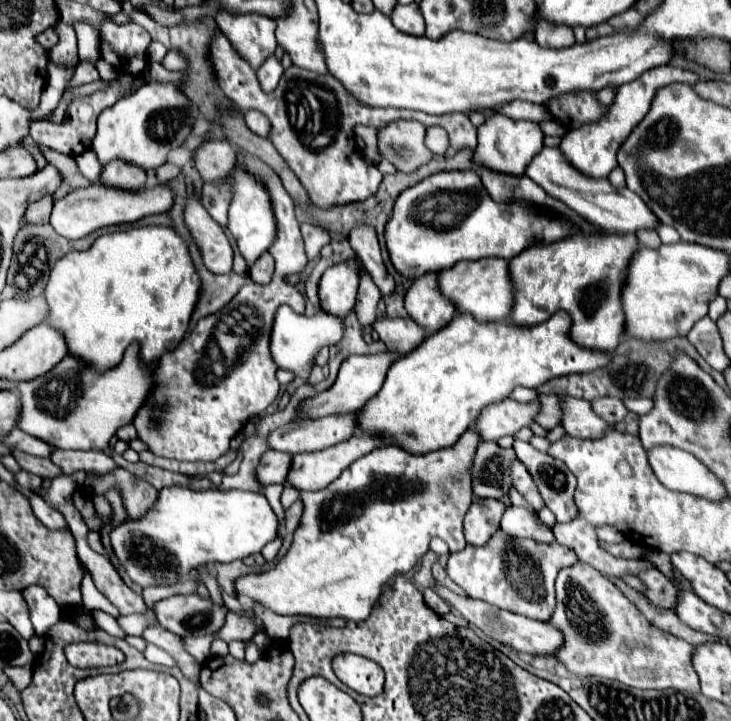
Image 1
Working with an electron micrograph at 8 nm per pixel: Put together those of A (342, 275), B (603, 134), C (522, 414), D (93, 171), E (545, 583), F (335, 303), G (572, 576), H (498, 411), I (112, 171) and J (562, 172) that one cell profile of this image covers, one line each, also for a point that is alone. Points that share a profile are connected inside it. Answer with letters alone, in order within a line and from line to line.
A F
B
C H
D
E
G
I
J

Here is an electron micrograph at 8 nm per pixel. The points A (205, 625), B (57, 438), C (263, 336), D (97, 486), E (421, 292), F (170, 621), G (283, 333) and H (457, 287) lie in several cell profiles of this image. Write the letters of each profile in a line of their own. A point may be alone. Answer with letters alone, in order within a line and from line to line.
A F
B
C
D
E
G
H

